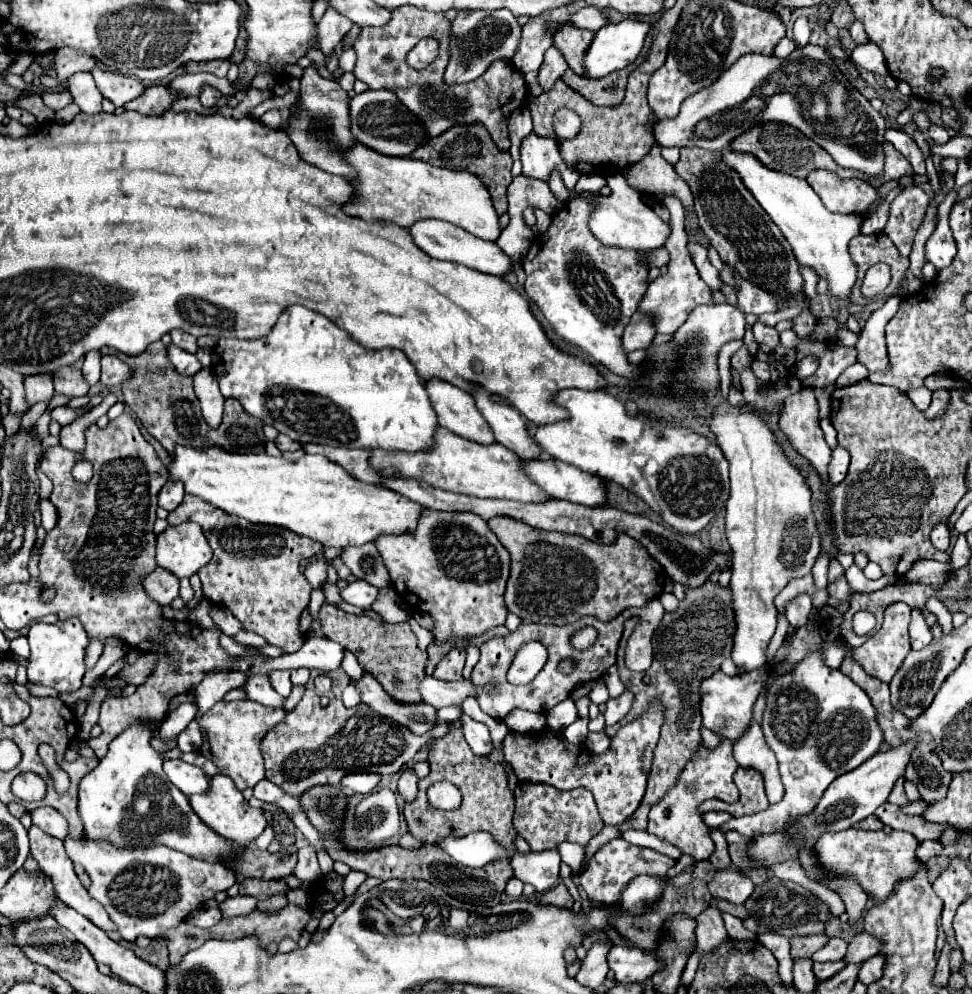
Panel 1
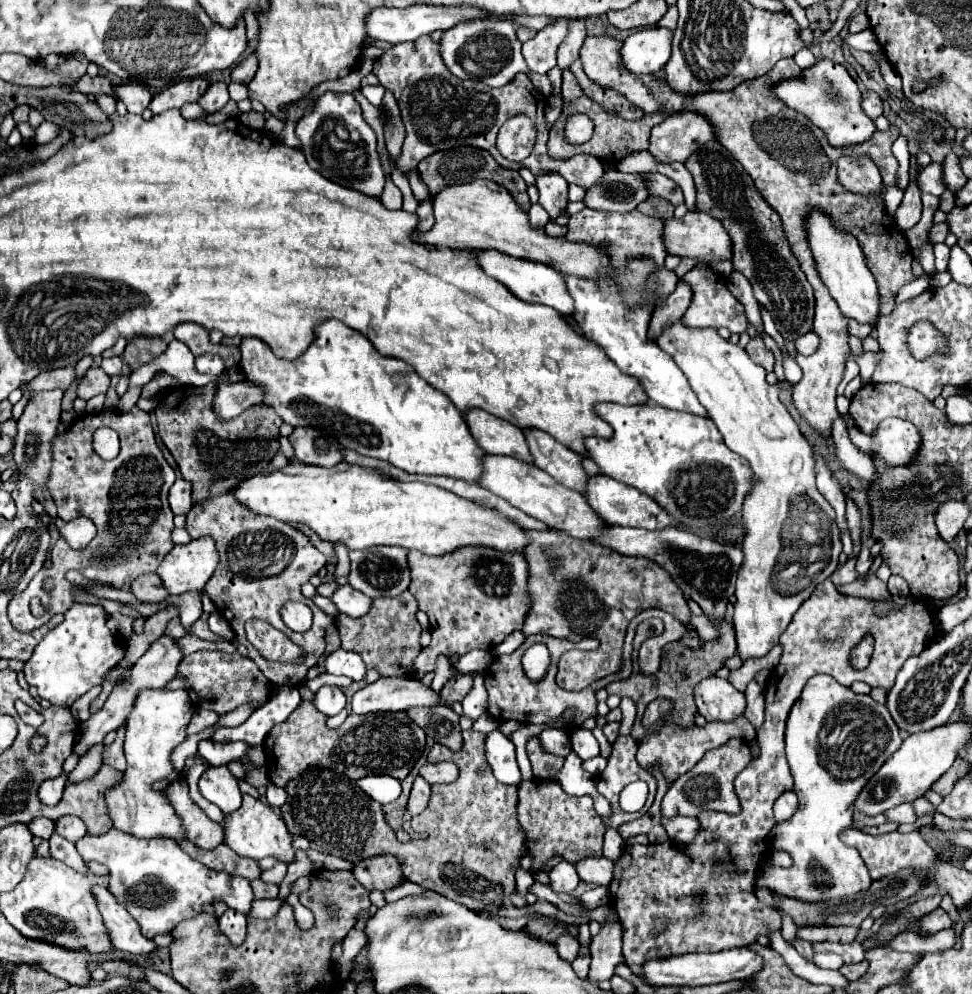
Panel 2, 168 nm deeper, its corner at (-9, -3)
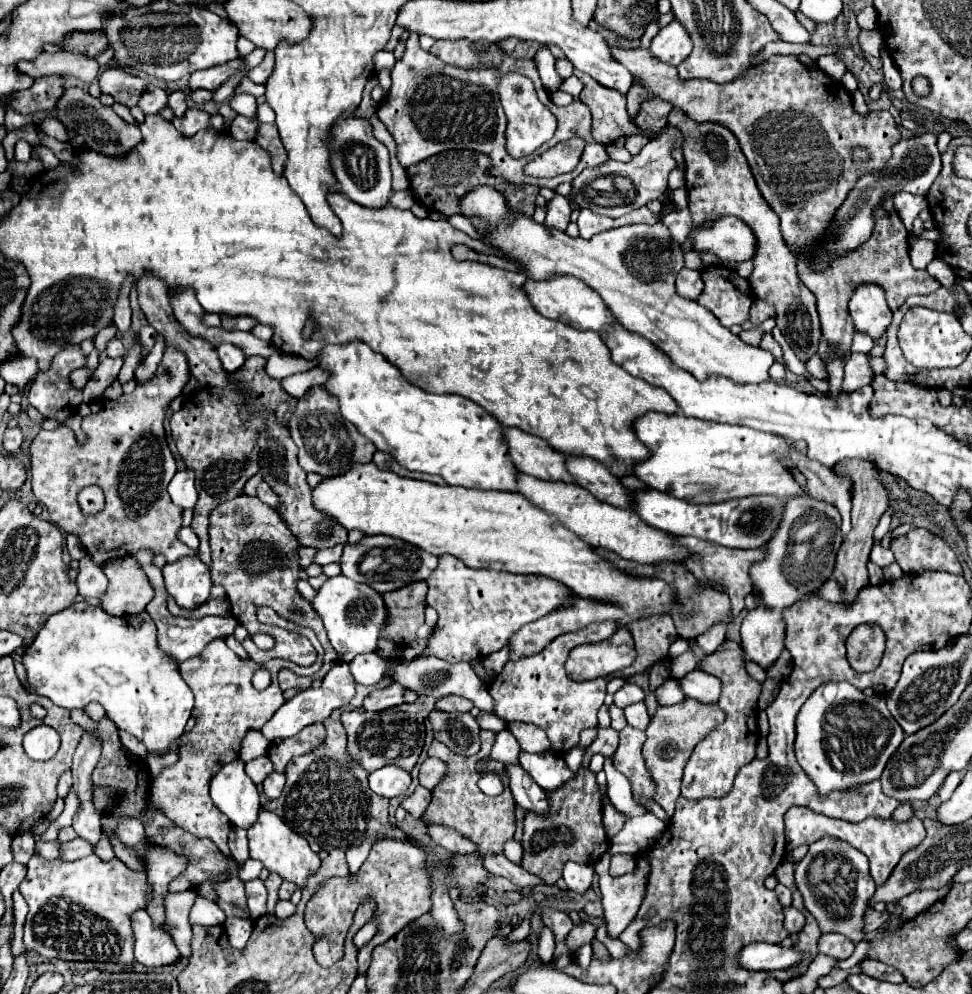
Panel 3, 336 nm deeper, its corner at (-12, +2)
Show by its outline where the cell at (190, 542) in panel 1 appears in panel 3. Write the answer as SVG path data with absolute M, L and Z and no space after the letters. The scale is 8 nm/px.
M200 555L178 559L176 563L166 563L162 575L168 593L176 599L180 607L194 609L202 605L210 595L210 571Z

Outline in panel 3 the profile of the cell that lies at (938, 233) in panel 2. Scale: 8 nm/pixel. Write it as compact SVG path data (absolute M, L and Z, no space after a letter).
M914 237L910 241L910 259L912 265L918 269L924 269L932 259L936 257L936 243L924 237Z

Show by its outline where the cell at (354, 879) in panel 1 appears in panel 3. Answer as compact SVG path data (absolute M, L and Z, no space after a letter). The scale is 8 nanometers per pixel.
M372 917L372 919L354 935L354 945L356 945L356 949L362 949L364 945L368 945L370 939L376 935L376 931L378 931L378 919Z

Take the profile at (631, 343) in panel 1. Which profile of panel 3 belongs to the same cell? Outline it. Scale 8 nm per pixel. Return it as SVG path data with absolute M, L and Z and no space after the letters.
M684 267L676 277L676 293L684 295L686 299L698 299L698 295L702 293L700 271Z

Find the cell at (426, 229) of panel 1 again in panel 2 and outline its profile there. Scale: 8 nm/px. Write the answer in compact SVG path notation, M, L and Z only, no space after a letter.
M477 252L475 256L477 256L481 268L485 270L485 274L499 280L501 284L505 284L509 288L509 292L513 296L517 296L519 300L529 302L529 304L551 306L565 316L575 314L575 302L567 292L565 280L561 274L553 272L553 268L545 268L545 264L529 264L529 260L513 260L513 256L501 256L501 252Z

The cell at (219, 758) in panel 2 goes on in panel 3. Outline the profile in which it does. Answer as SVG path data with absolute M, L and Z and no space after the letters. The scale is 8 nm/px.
M336 663L328 675L324 677L322 685L318 689L306 689L302 691L300 695L292 697L290 701L284 703L284 707L280 707L280 711L276 711L276 715L266 723L266 727L262 729L262 735L268 739L268 741L278 741L278 739L286 739L286 737L292 737L296 735L300 729L304 729L306 725L312 725L312 723L322 723L324 719L330 717L330 713L334 709L340 709L340 707L346 707L350 703L350 699L354 697L354 679L348 671L348 663Z

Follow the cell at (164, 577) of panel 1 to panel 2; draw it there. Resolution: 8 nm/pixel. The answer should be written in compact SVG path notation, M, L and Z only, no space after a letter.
M155 572L137 576L131 582L131 594L141 602L163 602L169 594L161 588L161 578Z

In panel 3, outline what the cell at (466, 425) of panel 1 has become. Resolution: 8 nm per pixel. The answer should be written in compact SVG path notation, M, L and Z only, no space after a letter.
M504 427L504 435L508 435L508 453L518 471L548 481L574 481L564 467L564 455L548 447L544 439L536 439L516 427Z

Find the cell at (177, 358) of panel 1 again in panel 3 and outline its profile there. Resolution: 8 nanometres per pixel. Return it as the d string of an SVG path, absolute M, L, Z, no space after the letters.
M230 343L216 345L216 353L218 353L218 359L220 359L224 371L228 371L228 373L240 369L244 365L244 361L246 361L244 353L238 347L232 347Z

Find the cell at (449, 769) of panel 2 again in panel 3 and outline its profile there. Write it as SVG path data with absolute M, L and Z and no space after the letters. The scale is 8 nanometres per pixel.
M428 757L420 767L420 785L434 789L436 783L442 779L444 771L448 771L448 763L442 763L440 759Z

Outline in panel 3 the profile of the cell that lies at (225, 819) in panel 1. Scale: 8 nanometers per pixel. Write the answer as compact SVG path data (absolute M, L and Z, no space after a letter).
M262 811L256 819L256 823L248 829L248 843L250 843L250 859L258 859L264 863L266 869L272 873L278 873L282 879L296 883L298 887L304 887L308 875L316 873L320 867L320 857L310 849L308 841L296 835L284 821L280 821L278 815L272 815L272 811Z

